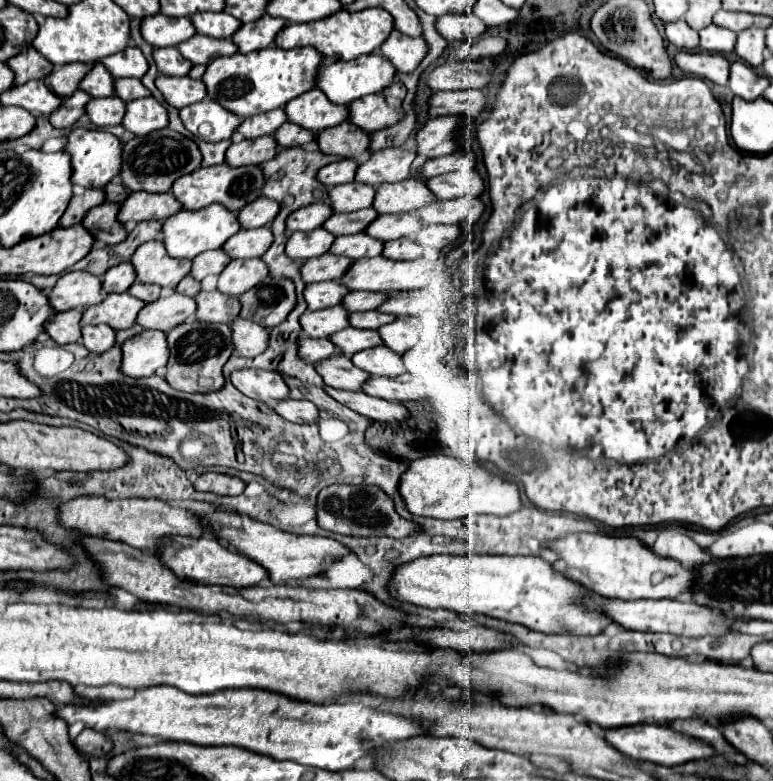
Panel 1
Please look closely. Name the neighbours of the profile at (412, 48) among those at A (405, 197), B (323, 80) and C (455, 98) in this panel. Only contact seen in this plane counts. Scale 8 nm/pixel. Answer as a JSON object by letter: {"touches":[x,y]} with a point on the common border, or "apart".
{"A":"apart","B":{"touches":[388,60]},"C":"apart"}

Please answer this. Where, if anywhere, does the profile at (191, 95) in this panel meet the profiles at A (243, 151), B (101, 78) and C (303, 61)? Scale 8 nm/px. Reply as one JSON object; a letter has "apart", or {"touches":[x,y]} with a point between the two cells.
{"A":"apart","B":"apart","C":{"touches":[204,87]}}

